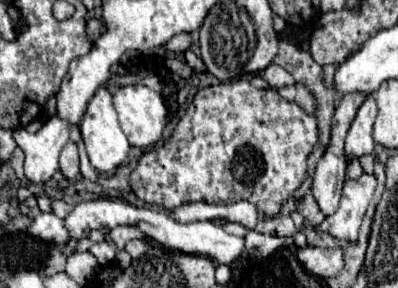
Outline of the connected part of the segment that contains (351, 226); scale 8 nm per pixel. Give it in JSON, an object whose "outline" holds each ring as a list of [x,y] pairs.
{"outline":[[[364,173],[360,179],[348,179],[344,183],[338,211],[334,215],[326,217],[326,221],[320,225],[320,229],[328,231],[330,235],[334,235],[338,239],[356,241],[362,217],[374,195],[374,189],[376,189],[374,175]]]}

